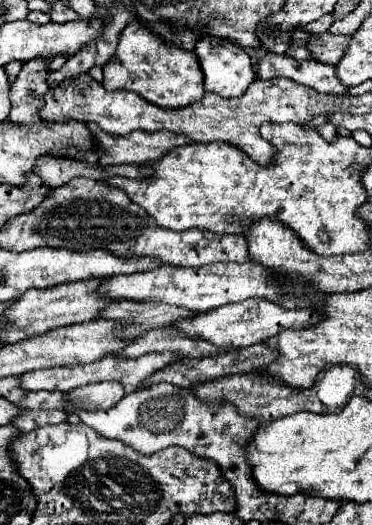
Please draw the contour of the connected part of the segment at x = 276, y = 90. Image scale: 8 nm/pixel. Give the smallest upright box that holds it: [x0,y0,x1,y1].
[41,73,345,165]

